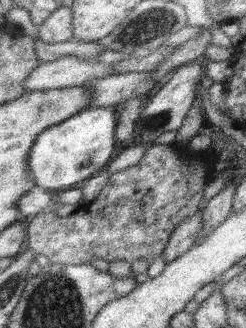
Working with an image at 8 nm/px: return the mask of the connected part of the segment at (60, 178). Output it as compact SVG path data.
M113 105L104 107L84 107L64 121L51 125L34 139L27 153L27 172L35 185L44 190L58 192L82 184L106 166L114 149L115 109Z

